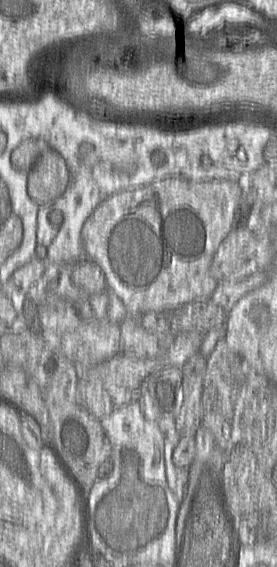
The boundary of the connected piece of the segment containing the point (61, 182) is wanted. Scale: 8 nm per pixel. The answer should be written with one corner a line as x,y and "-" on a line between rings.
51,148
42,152
28,173
28,196
38,205
50,205
68,185
69,171
62,155

